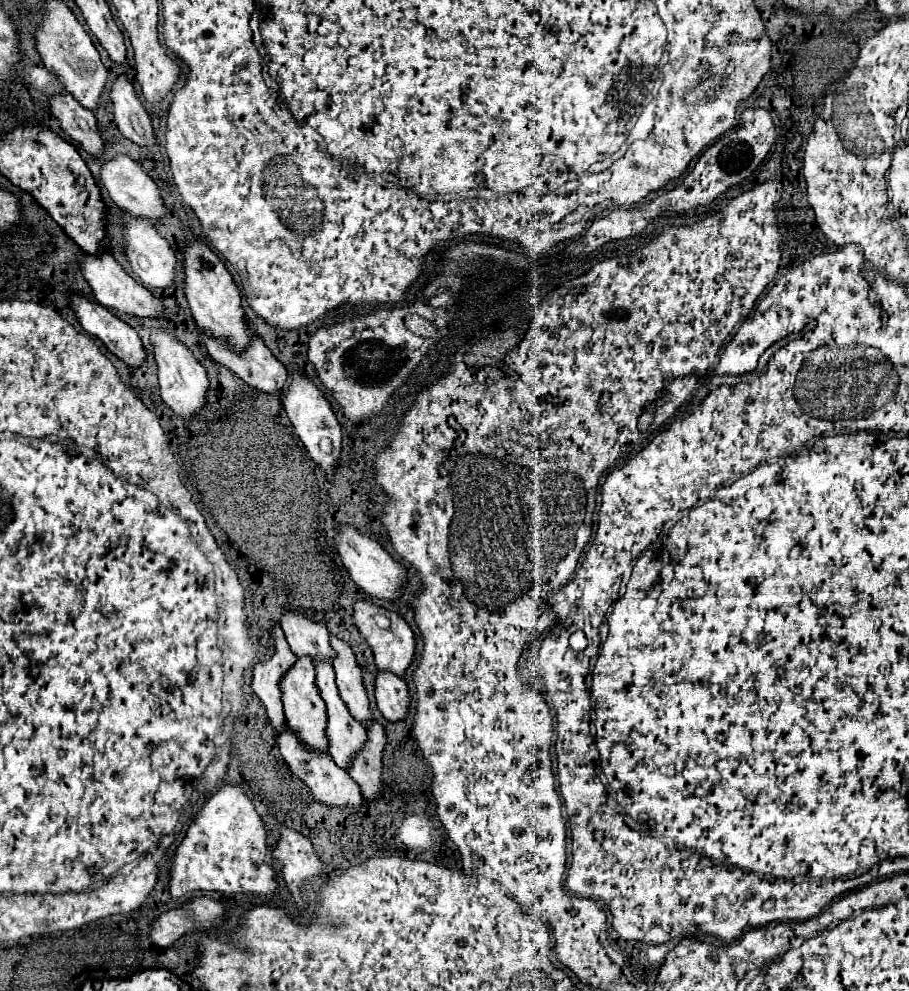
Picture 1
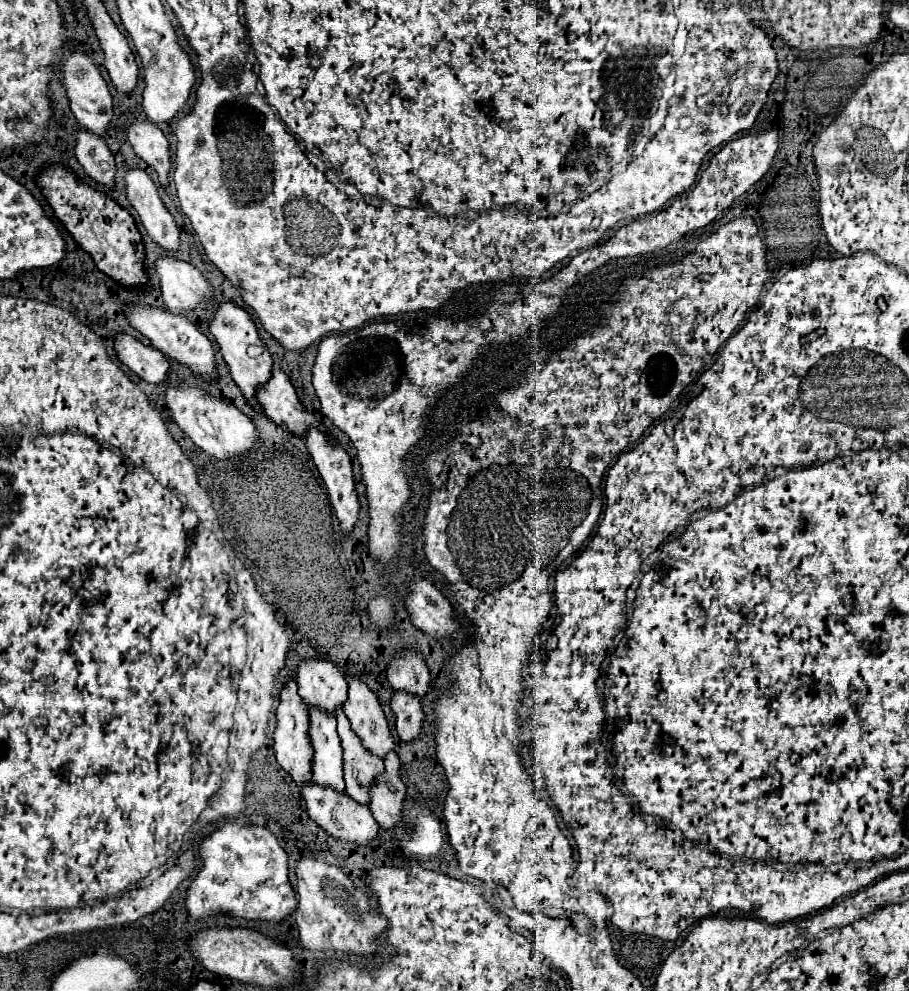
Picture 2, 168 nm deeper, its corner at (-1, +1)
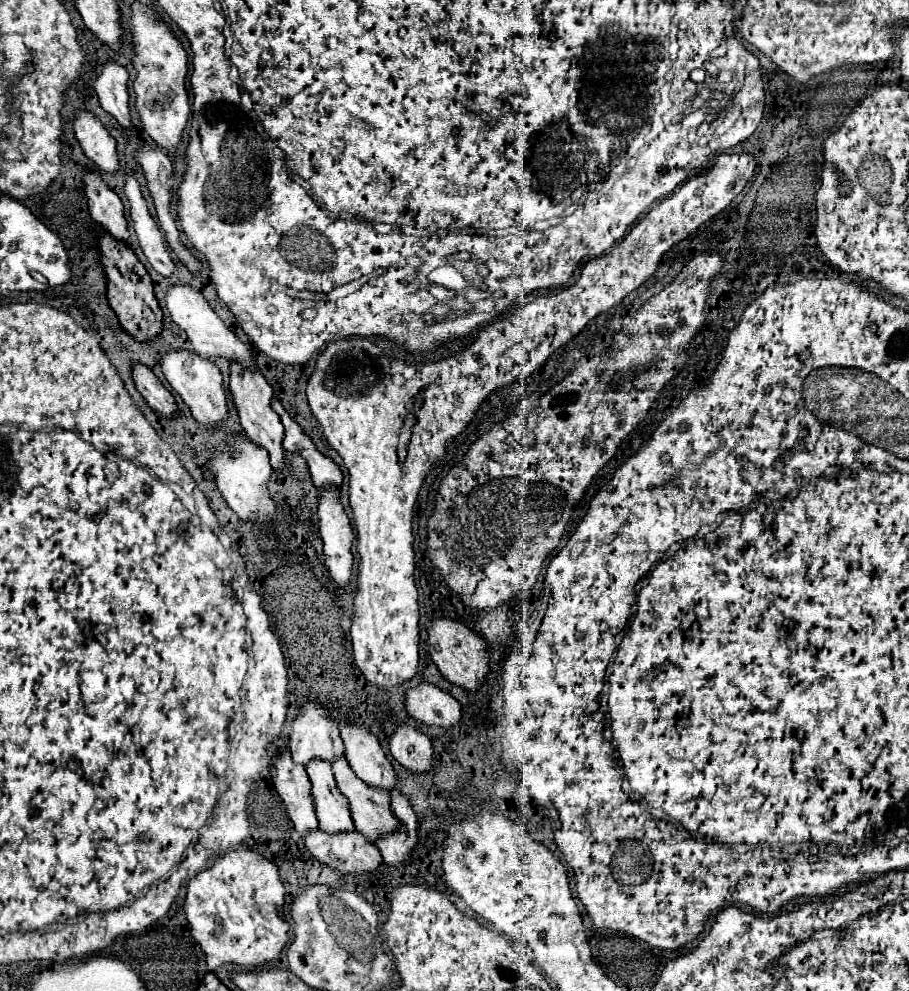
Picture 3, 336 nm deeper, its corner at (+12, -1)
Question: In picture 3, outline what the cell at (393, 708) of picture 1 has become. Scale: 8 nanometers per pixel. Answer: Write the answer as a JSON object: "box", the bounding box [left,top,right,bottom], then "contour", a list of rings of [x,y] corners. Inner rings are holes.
{"box":[389,726,433,772],"contour":[[[397,726],[389,740],[389,752],[399,764],[415,772],[427,772],[433,764],[431,740],[413,726]]]}

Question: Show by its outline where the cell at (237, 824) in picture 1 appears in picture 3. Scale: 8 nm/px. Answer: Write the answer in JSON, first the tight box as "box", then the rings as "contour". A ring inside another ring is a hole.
{"box":[183,846,289,972],"contour":[[[241,846],[241,850],[221,854],[211,868],[201,870],[189,880],[183,910],[191,926],[191,936],[201,944],[207,954],[207,966],[213,972],[223,964],[255,968],[275,960],[287,942],[289,930],[283,904],[285,888],[275,862]]]}

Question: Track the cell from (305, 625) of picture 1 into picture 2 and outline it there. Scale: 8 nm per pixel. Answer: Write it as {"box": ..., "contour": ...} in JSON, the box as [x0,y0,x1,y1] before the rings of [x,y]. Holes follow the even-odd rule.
{"box":[298,660,348,716],"contour":[[[302,660],[298,666],[298,696],[306,708],[318,708],[330,716],[336,716],[338,708],[344,708],[348,682],[344,672],[326,660]]]}

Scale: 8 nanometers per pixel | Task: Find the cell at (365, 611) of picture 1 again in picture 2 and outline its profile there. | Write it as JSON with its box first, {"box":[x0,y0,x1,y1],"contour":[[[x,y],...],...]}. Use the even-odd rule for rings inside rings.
{"box":[388,650,432,696],"contour":[[[404,650],[396,660],[388,664],[388,682],[394,690],[408,692],[412,696],[426,696],[432,688],[432,676],[420,654]]]}

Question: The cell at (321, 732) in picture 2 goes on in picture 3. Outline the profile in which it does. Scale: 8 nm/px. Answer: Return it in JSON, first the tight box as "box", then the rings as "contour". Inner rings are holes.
{"box":[307,762,353,832],"contour":[[[309,762],[307,774],[313,784],[311,792],[313,792],[315,812],[321,830],[325,832],[353,830],[349,802],[335,786],[335,778],[329,762]]]}

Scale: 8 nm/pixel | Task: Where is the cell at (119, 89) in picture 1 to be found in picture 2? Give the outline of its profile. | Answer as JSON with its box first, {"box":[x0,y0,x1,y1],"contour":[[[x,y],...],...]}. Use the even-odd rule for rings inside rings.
{"box":[128,122,170,188],"contour":[[[136,122],[128,128],[128,140],[134,152],[158,172],[158,180],[162,188],[168,188],[168,172],[170,172],[170,144],[162,130],[152,122]]]}

